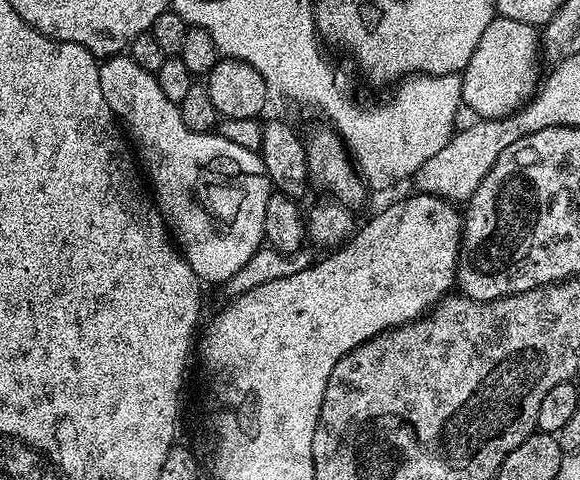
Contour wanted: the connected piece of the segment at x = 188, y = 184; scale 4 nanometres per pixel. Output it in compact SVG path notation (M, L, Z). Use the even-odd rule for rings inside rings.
M118 54L100 61L99 86L103 86L107 106L111 106L114 116L131 137L144 171L145 168L149 171L148 183L155 203L165 217L181 255L206 285L224 285L231 274L247 266L247 258L251 258L251 254L255 254L265 240L267 202L274 186L260 155L213 132L190 132L183 122L180 107L173 104L163 90L159 90L156 75L143 70L143 66L135 63L128 54Z

